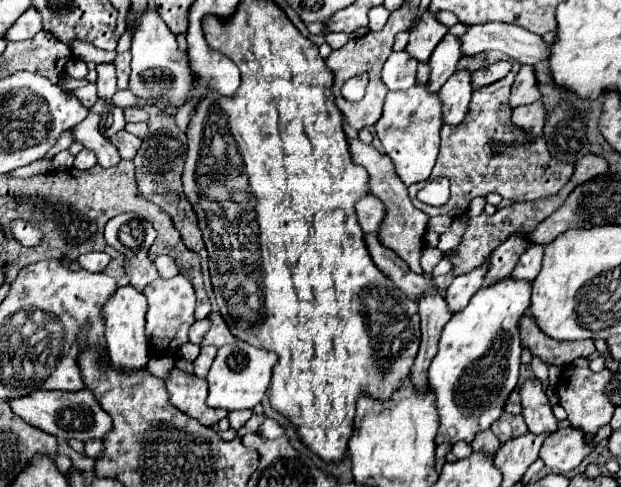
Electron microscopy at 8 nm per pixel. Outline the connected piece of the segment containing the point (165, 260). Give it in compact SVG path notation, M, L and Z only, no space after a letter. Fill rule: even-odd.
M165 255L157 257L157 259L155 259L155 267L157 267L157 271L161 273L161 277L175 277L175 275L179 273L173 257L165 257Z

